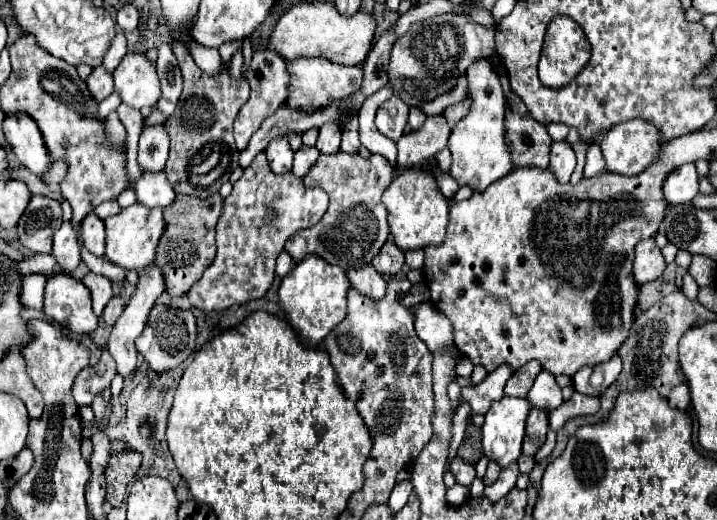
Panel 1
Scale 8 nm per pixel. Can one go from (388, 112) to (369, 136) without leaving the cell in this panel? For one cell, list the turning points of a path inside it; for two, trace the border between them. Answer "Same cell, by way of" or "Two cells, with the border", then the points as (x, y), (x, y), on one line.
Two cells, with the border (393, 95), (378, 108), (375, 115), (375, 125), (380, 134), (387, 136), (390, 140), (397, 143)

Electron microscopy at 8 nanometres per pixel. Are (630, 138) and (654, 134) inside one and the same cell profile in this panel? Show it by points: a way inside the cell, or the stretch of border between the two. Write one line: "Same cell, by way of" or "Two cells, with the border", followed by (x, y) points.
Same cell, by way of (653, 135)

